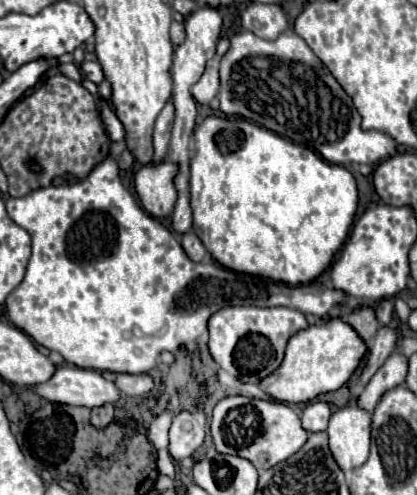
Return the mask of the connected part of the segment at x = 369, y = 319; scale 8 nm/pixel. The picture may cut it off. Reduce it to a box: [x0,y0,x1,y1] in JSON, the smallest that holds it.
[345,307,379,341]

